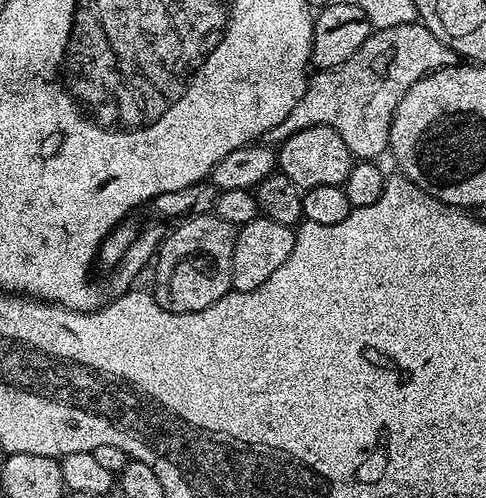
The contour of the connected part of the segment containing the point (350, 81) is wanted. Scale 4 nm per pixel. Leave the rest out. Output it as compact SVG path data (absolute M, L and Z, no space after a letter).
M420 21L375 29L343 65L334 70L317 71L315 77L306 82L303 97L296 102L295 108L279 125L267 129L260 142L279 147L303 129L327 127L340 133L354 158L361 161L377 159L388 150L394 109L407 89L439 68L458 66L460 59Z

